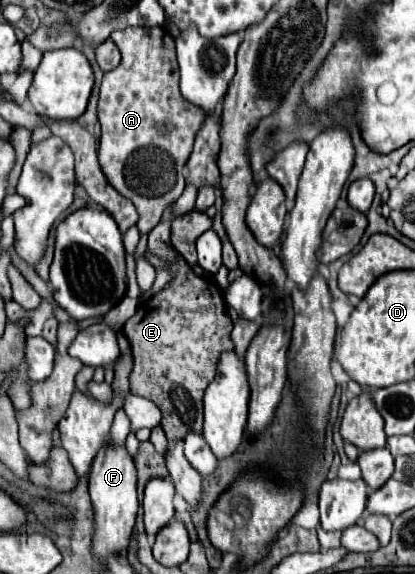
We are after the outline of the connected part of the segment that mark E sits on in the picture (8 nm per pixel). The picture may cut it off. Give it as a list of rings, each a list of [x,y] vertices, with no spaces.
[[[149,257],[149,261],[155,267],[171,269],[175,277],[155,297],[143,301],[137,307],[137,313],[123,327],[123,333],[129,339],[131,351],[133,351],[133,371],[129,373],[129,383],[135,395],[143,395],[153,403],[157,403],[157,407],[163,413],[163,419],[161,419],[163,431],[167,439],[175,443],[185,439],[185,435],[191,431],[193,433],[203,431],[203,393],[207,385],[217,377],[221,353],[233,347],[233,343],[229,343],[229,331],[233,329],[233,323],[225,315],[225,295],[217,287],[215,279],[207,281],[207,277],[193,275],[185,259],[179,259],[173,265],[163,263],[159,257]]]

